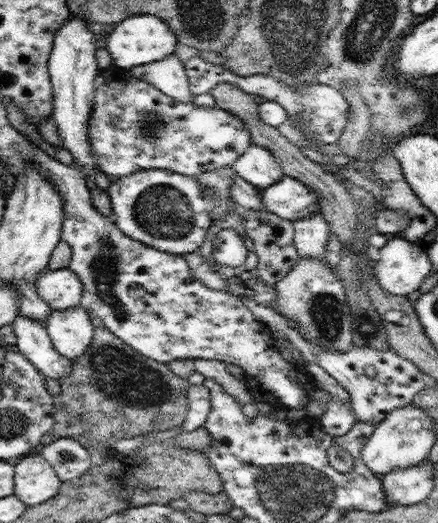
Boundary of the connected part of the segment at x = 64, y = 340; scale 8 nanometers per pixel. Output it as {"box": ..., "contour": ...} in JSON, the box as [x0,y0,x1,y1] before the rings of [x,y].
{"box":[44,305,94,359],"contour":[[[80,305],[53,311],[44,323],[55,350],[68,359],[79,358],[93,340],[94,326]]]}

